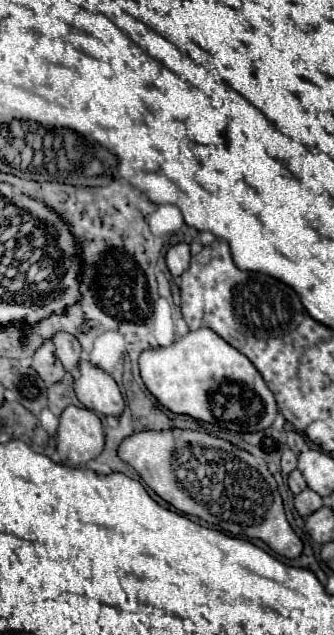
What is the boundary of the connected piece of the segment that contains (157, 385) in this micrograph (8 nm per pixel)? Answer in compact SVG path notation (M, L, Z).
M197 329L189 331L185 337L175 341L169 347L163 349L149 349L141 353L139 357L139 371L145 387L149 393L171 413L177 415L189 415L193 419L205 421L205 423L217 423L221 429L239 431L239 433L259 433L273 425L277 417L277 403L269 387L265 385L263 377L255 369L255 365L239 353L235 347L231 347L227 341L223 341L215 331L211 329Z

